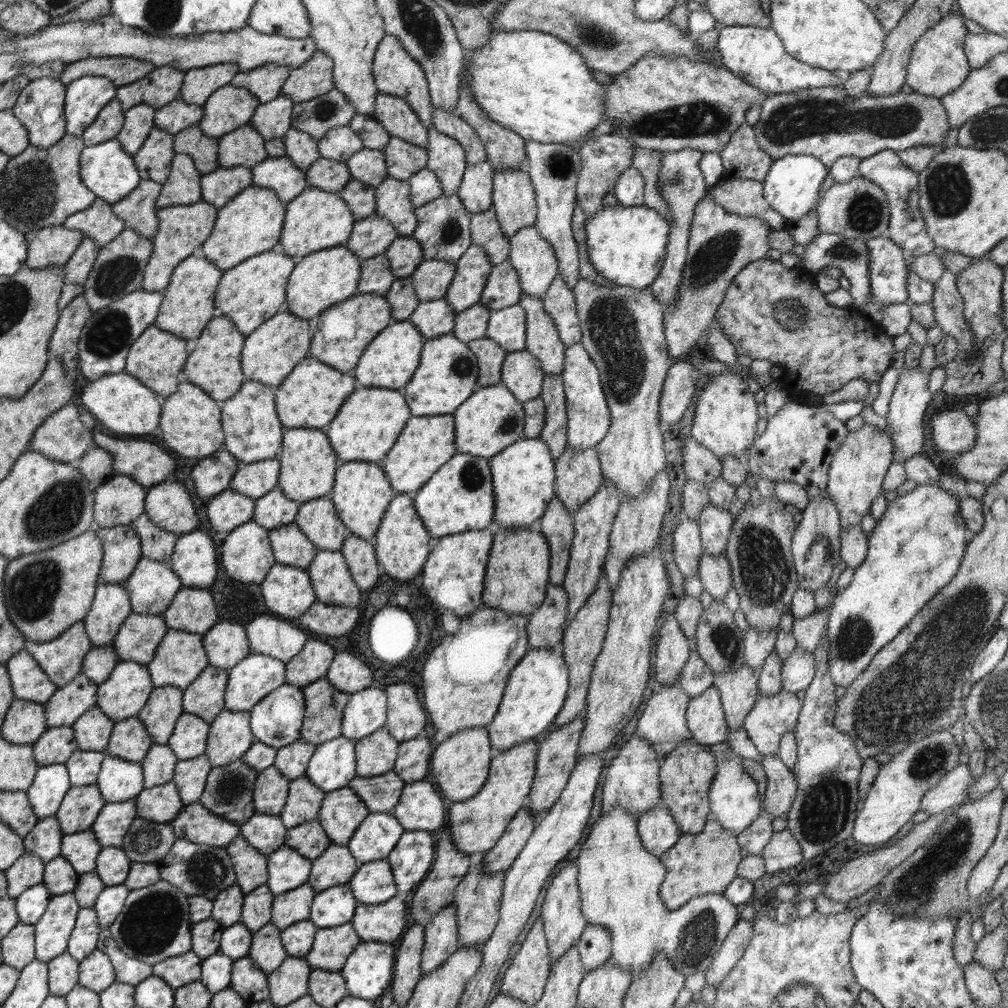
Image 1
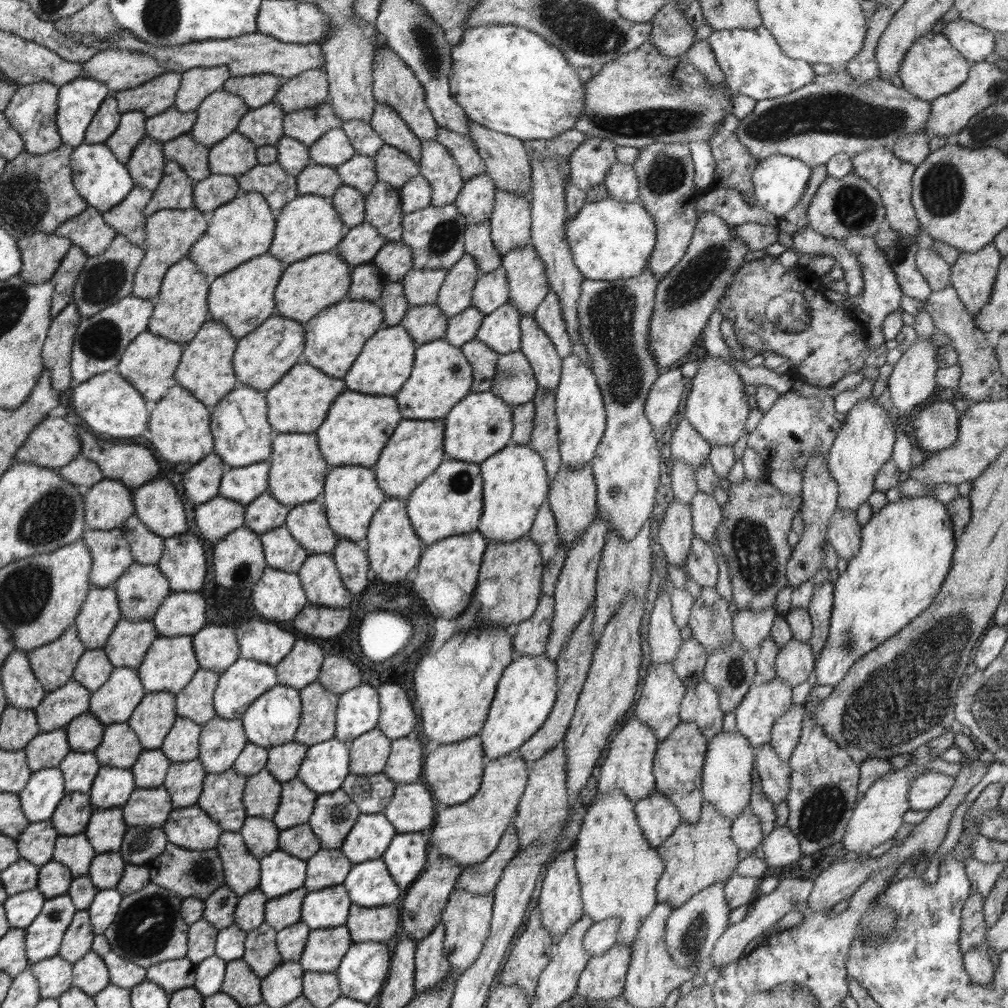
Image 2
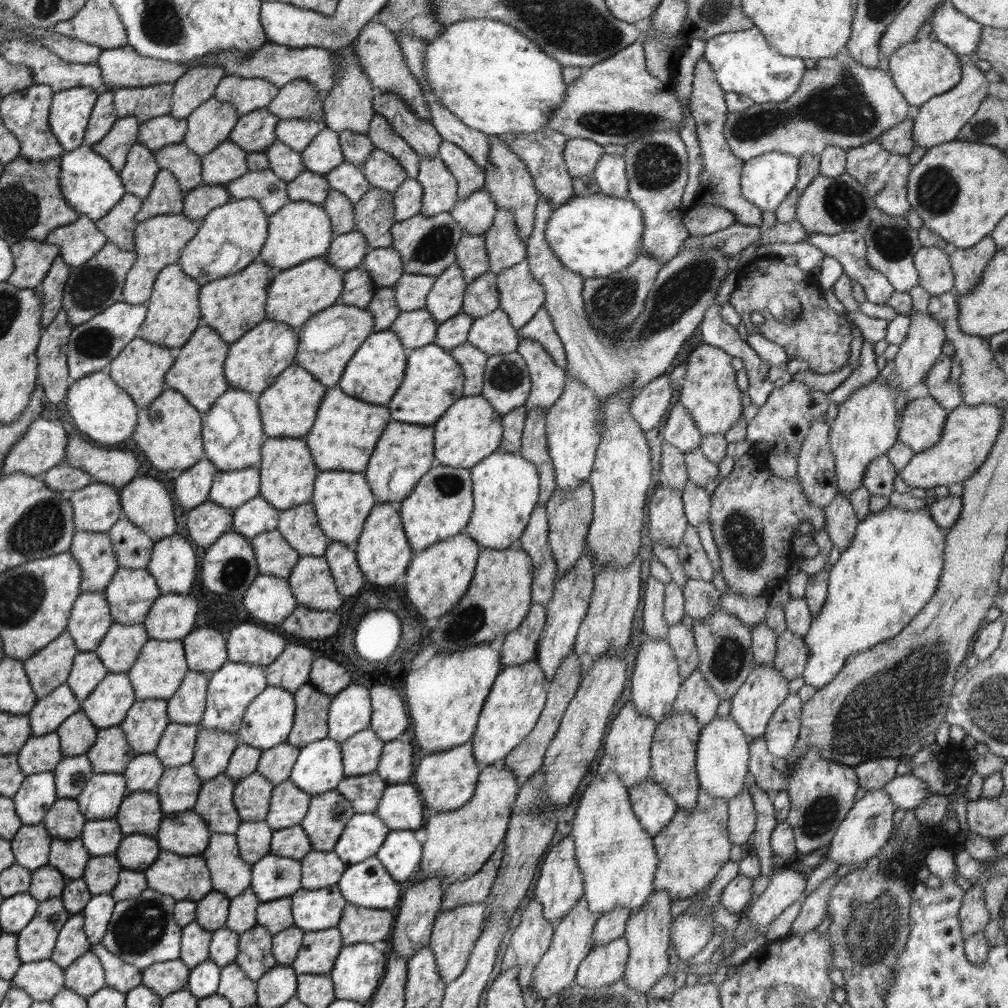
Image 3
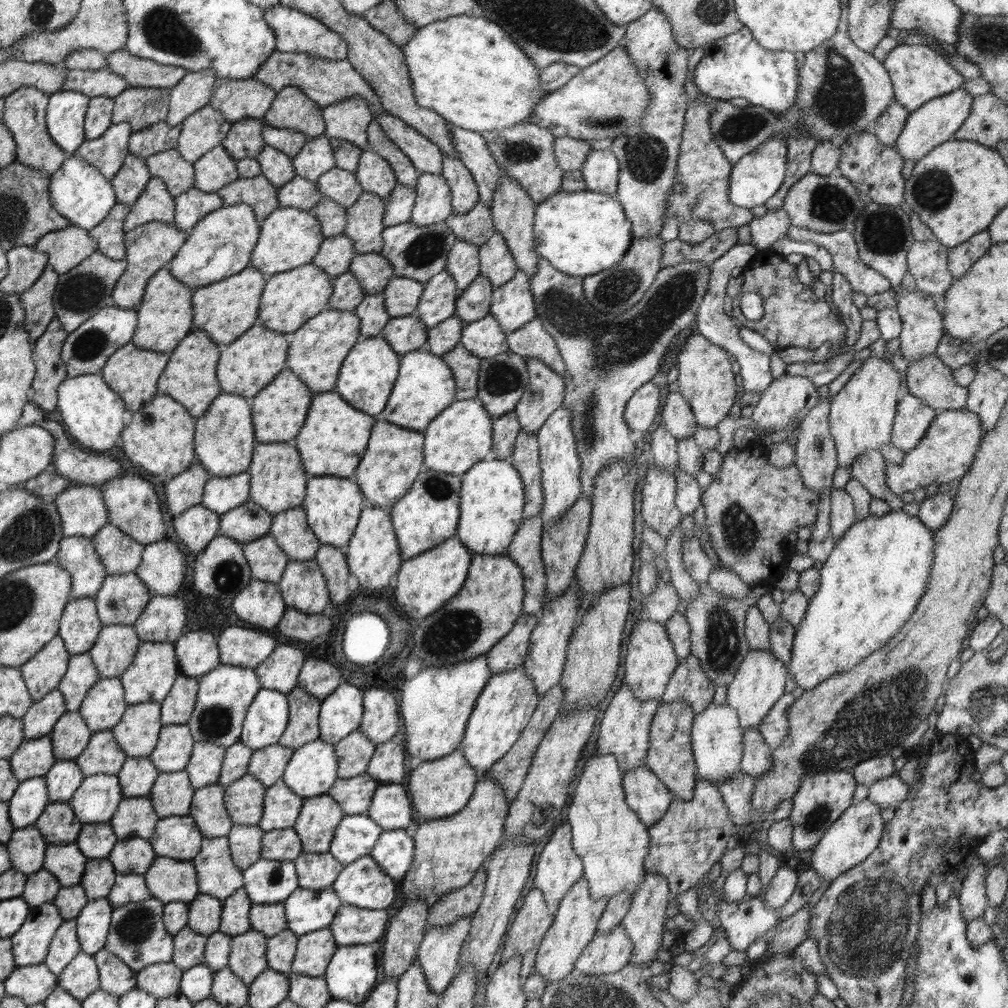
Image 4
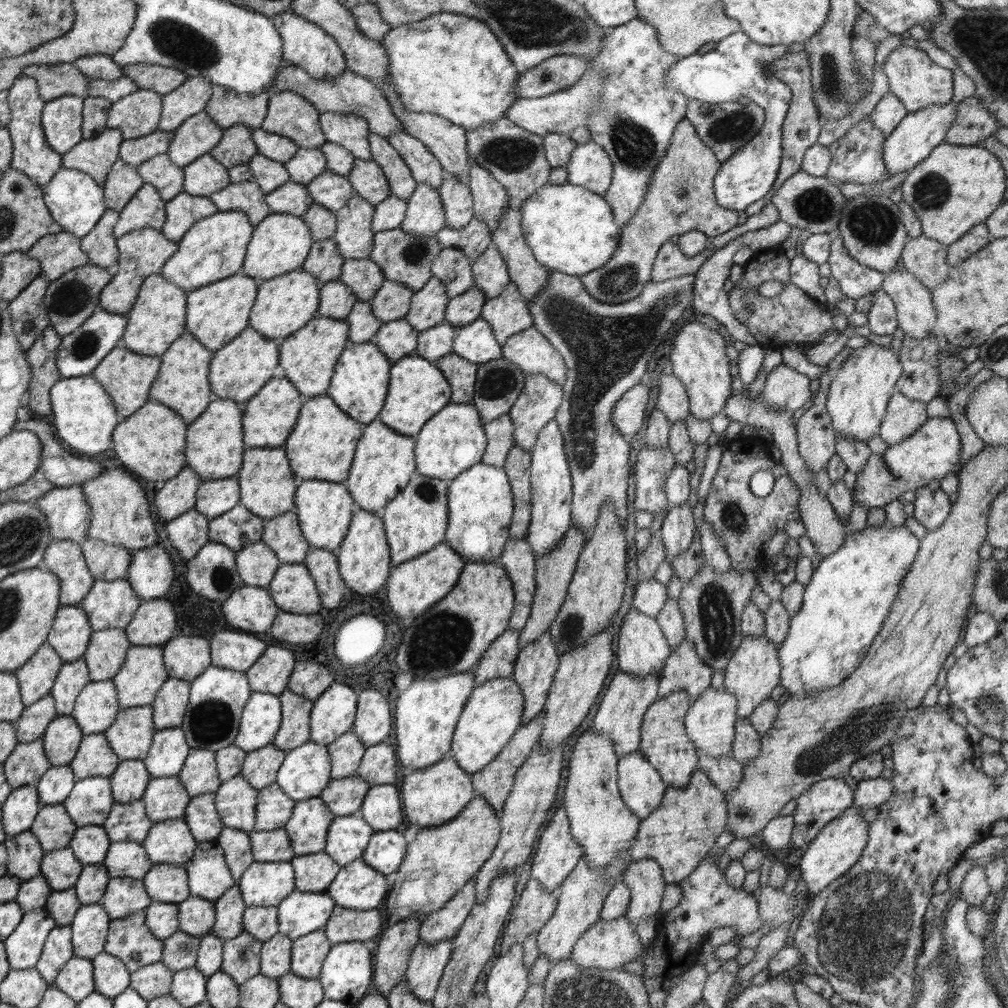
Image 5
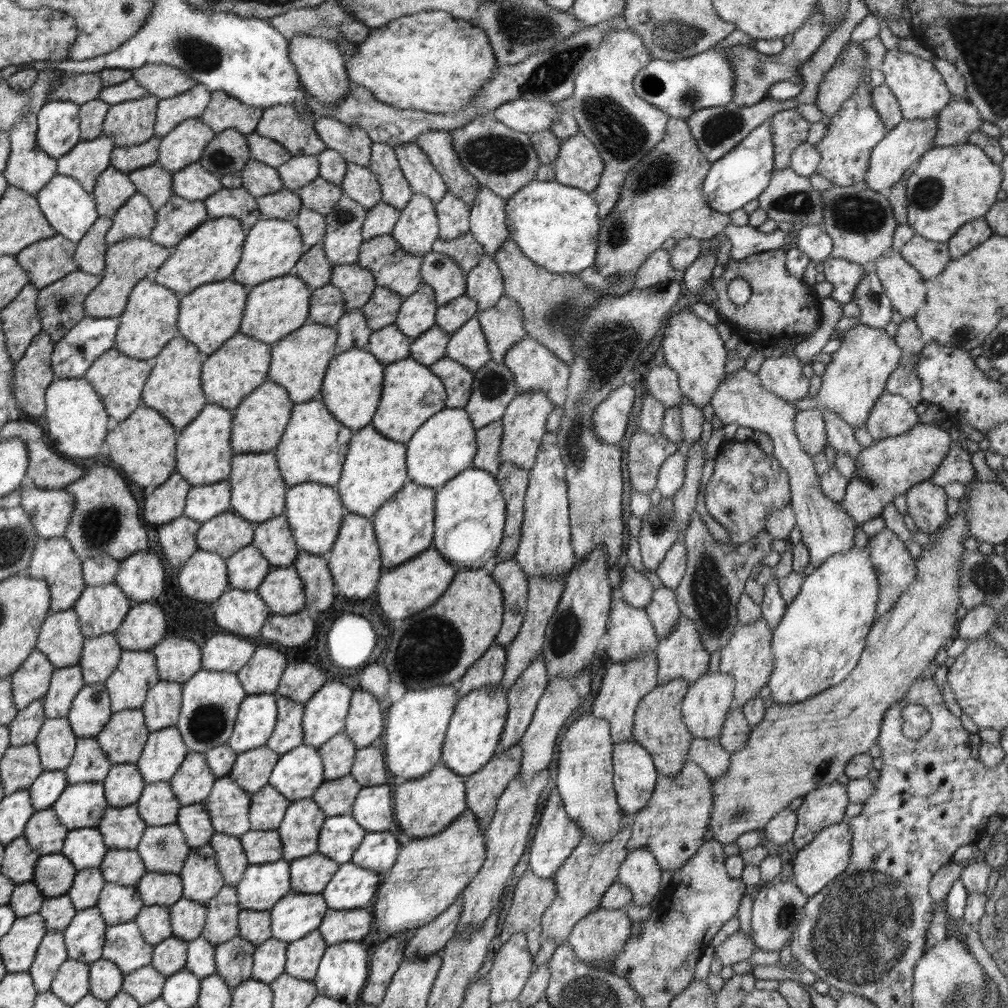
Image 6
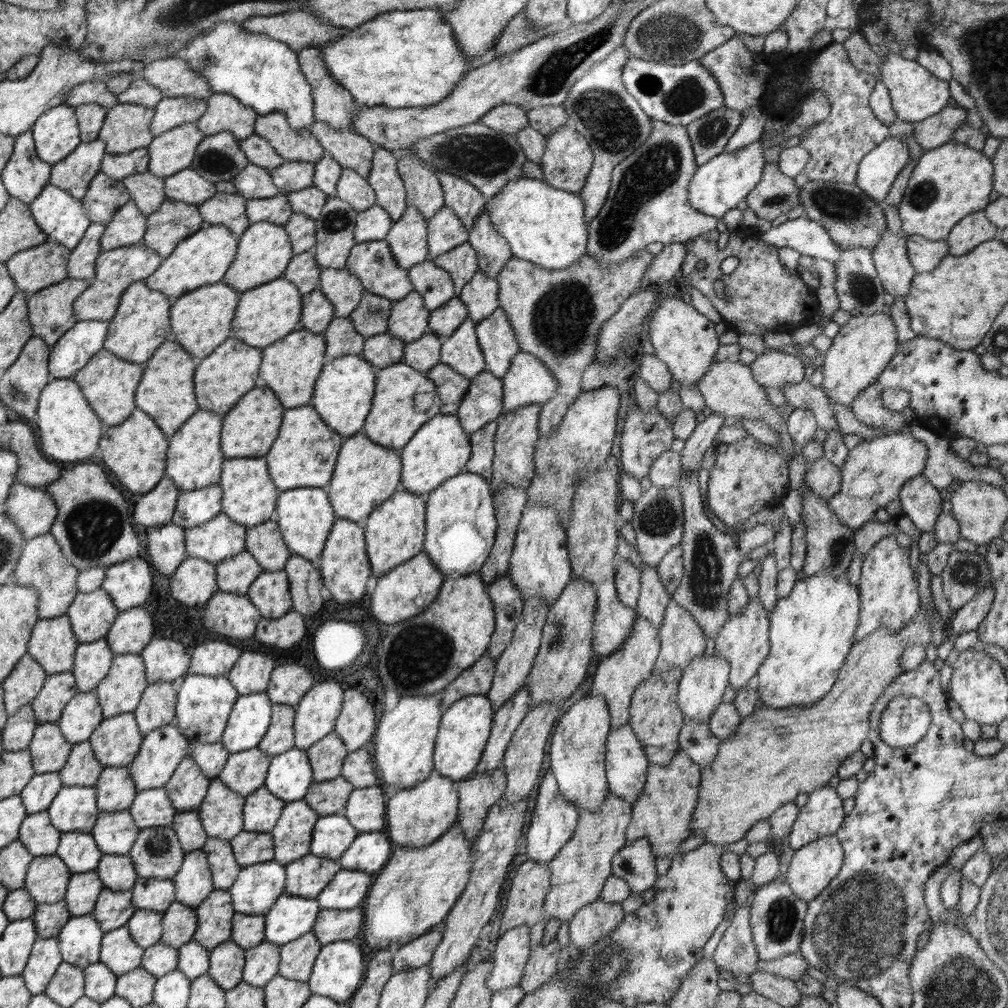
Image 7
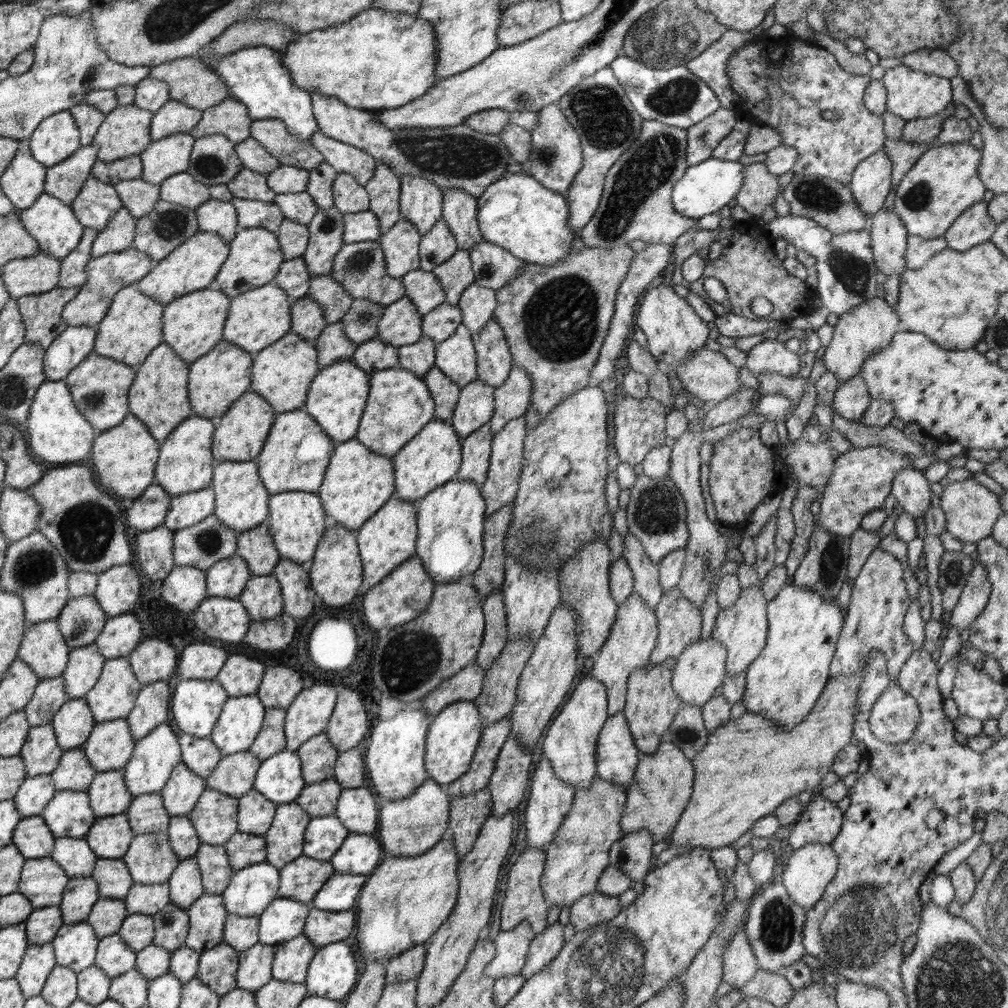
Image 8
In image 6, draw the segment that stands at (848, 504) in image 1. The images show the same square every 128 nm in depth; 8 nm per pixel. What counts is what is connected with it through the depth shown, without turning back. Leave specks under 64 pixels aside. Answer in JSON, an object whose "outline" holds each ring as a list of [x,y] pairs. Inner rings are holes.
{"outline":[[[861,322],[854,328],[845,330],[840,348],[831,354],[831,362],[822,374],[818,394],[795,400],[792,405],[796,411],[826,407],[854,429],[865,428],[865,422],[874,403],[886,391],[888,377],[898,368],[901,350],[893,338],[883,328],[872,328]]]}

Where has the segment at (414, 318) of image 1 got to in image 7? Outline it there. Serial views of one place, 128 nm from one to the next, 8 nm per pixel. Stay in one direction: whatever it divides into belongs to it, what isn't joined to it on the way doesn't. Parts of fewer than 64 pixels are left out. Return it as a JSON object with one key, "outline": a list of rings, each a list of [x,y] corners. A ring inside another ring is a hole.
{"outline":[[[388,332],[365,340],[362,356],[378,370],[403,360],[406,344]]]}

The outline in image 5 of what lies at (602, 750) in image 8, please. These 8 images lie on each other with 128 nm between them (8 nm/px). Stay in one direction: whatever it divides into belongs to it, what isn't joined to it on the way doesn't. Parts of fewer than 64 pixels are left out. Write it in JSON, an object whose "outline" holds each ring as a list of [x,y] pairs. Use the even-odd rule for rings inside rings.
{"outline":[[[639,751],[617,759],[619,793],[624,804],[641,819],[660,806],[666,784]]]}

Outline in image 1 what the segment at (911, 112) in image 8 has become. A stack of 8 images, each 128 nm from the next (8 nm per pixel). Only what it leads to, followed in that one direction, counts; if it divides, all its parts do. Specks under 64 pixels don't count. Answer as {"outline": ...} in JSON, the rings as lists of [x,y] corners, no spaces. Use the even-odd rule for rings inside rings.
{"outline":[[[955,8],[938,24],[926,30],[914,43],[905,80],[915,93],[940,99],[942,96],[957,90],[958,86],[966,81],[971,68],[964,52],[964,41],[966,33],[970,32],[966,29],[962,17]]]}

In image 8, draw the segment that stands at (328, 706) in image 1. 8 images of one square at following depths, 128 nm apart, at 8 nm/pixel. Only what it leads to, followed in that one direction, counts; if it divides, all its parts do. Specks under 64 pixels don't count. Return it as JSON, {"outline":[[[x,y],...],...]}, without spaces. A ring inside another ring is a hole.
{"outline":[[[267,707],[264,718],[262,728],[249,748],[249,751],[262,761],[285,750],[284,723],[286,710]]]}

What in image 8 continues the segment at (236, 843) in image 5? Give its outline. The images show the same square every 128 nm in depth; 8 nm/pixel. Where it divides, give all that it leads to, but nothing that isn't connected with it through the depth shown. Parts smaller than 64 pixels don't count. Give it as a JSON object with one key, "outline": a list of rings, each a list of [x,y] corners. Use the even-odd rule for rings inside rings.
{"outline":[[[201,844],[195,854],[201,872],[202,886],[208,894],[222,894],[234,874],[223,845]]]}

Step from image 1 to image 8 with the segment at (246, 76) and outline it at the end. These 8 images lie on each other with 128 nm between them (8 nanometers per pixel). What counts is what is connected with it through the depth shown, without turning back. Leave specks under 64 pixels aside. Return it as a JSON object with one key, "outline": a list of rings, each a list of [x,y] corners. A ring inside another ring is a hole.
{"outline":[[[230,97],[204,111],[200,122],[194,126],[190,135],[198,139],[212,134],[222,134],[236,145],[250,137],[252,122],[246,106]]]}

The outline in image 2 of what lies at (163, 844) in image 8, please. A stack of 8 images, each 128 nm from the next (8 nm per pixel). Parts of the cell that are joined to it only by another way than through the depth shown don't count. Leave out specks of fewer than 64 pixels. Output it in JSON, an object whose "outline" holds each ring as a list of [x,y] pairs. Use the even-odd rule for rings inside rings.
{"outline":[[[197,804],[172,809],[160,828],[166,833],[169,843],[194,850],[214,849],[224,832]]]}

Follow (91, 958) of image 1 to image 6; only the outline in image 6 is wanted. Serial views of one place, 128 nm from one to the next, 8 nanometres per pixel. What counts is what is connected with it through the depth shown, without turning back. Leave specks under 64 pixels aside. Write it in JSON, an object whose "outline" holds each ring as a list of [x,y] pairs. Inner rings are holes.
{"outline":[[[66,959],[55,974],[50,990],[73,1007],[89,993],[89,965],[85,962]]]}

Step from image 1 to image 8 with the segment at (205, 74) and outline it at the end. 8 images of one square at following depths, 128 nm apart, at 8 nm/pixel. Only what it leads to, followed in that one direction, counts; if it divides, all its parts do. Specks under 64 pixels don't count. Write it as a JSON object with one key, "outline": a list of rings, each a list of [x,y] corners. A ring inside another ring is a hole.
{"outline":[[[169,99],[150,124],[152,142],[179,133],[190,133],[202,118],[202,111]]]}

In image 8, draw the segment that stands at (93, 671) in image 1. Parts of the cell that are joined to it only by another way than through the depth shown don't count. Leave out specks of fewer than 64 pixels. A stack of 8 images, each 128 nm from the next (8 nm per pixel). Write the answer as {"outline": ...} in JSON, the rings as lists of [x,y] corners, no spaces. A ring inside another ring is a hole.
{"outline":[[[62,675],[44,679],[36,686],[30,702],[24,707],[27,721],[32,726],[42,726],[51,722],[58,709],[68,700],[66,682]]]}

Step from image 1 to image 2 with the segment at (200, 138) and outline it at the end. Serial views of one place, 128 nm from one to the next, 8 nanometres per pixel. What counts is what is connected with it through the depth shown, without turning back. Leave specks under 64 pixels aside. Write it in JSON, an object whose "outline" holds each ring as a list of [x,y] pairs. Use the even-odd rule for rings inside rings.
{"outline":[[[185,133],[163,145],[164,158],[177,162],[194,183],[211,175],[209,169],[210,147],[196,143],[192,134]]]}

